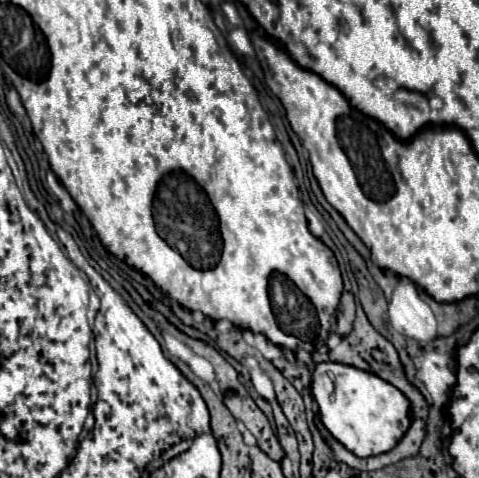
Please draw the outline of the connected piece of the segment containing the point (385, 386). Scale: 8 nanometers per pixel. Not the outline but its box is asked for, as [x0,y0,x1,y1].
[311,361,409,457]

